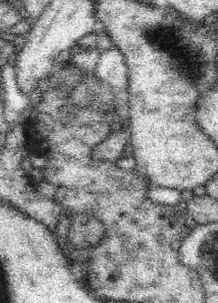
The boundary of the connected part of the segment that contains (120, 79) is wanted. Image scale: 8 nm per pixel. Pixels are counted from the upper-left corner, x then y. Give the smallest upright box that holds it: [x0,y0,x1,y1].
[95,46,129,94]

